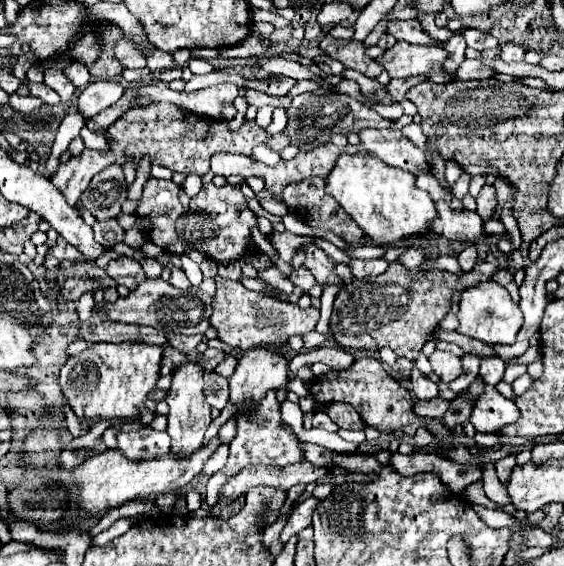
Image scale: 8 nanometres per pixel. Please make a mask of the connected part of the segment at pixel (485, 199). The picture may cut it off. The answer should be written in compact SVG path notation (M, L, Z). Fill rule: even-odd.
M484 185L482 191L480 191L480 195L476 197L476 203L478 203L476 211L482 215L484 221L488 221L490 215L492 215L492 211L494 211L494 205L496 205L496 193L494 193L494 187L492 187L492 185Z

